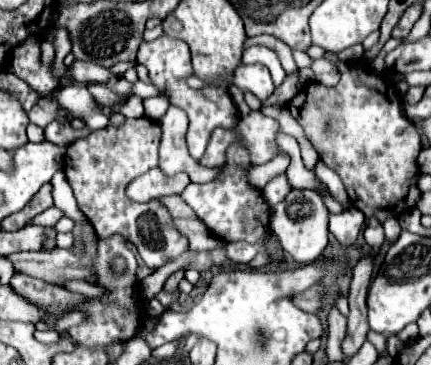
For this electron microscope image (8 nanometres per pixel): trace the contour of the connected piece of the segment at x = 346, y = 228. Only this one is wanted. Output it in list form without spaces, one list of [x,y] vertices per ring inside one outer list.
[[[350,208],[346,212],[331,213],[329,216],[328,229],[336,238],[344,238],[338,240],[342,246],[346,244],[354,244],[356,236],[359,235],[362,224],[364,224],[364,214],[358,212],[358,208]]]

